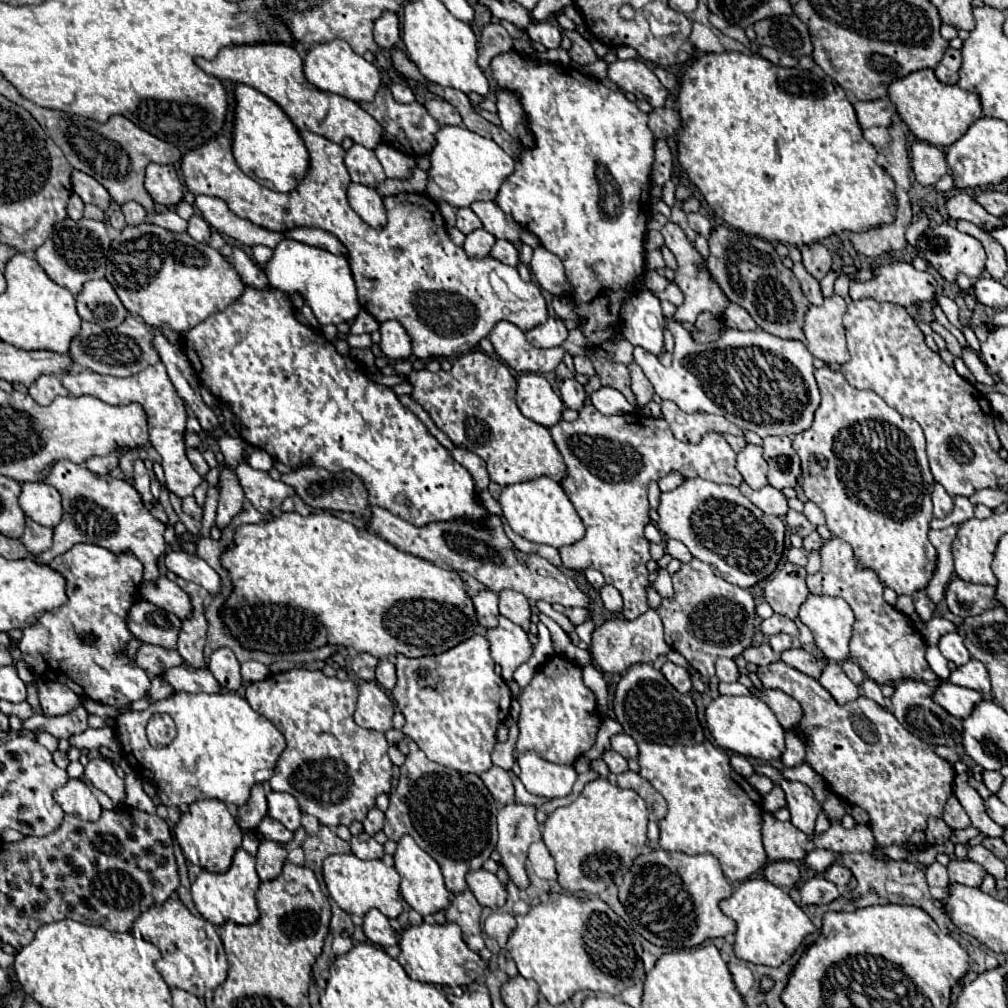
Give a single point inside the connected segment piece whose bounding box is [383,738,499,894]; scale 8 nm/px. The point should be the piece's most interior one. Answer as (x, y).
(451, 815)

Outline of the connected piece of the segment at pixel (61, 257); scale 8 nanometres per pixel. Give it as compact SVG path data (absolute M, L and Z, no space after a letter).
M67 218L55 224L45 244L35 250L35 260L41 264L41 268L47 272L47 276L53 282L71 290L73 294L79 294L87 280L105 278L105 252L107 250L109 250L109 236L103 222L87 220L87 218L81 218L75 222Z

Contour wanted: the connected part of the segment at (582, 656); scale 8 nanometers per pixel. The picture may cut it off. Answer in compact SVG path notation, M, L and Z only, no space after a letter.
M542 613L541 616L539 616L539 620L549 628L551 640L553 640L553 648L555 648L557 654L561 654L561 656L565 656L567 660L571 660L571 662L575 662L575 664L581 664L581 666L591 664L591 654L589 654L587 650L581 650L579 646L575 646L575 644L571 642L571 638L567 636L567 632L565 632L557 622L553 622L551 618L547 618L547 616Z

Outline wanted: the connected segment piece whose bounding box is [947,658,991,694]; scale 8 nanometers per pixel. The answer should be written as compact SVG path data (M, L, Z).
M973 658L967 664L959 666L959 670L953 672L947 680L951 684L957 684L957 686L963 686L963 688L971 688L971 690L977 690L977 692L983 692L983 694L991 692L989 674L987 674L985 664L979 662L979 660L973 660Z

